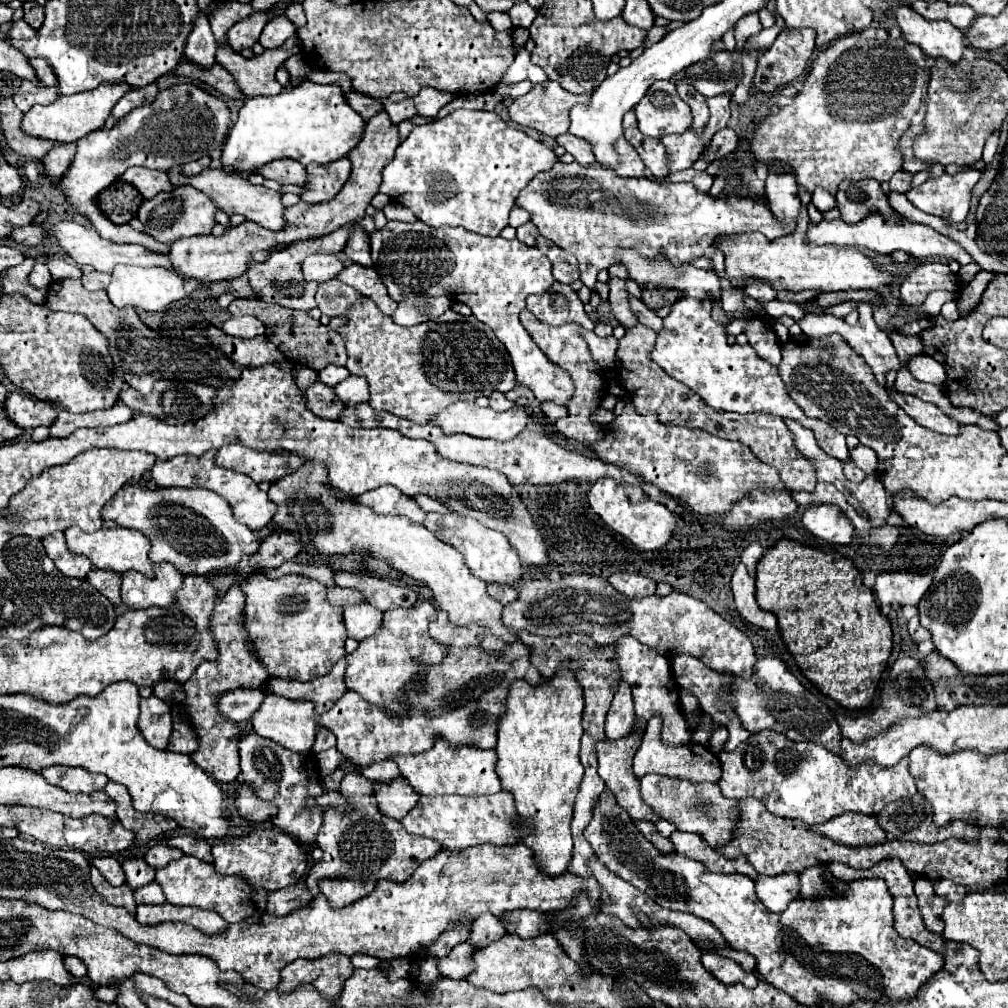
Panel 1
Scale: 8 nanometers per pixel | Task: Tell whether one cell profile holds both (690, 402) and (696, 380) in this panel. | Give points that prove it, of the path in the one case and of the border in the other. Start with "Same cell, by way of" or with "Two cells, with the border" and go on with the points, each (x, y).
Two cells, with the border (660, 366), (675, 380), (679, 380), (679, 382), (688, 386), (693, 392), (696, 392), (711, 408), (729, 412)

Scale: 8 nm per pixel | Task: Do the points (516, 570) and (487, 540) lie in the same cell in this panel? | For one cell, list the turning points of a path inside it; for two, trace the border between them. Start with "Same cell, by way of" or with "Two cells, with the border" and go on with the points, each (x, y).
Same cell, by way of (500, 554)

